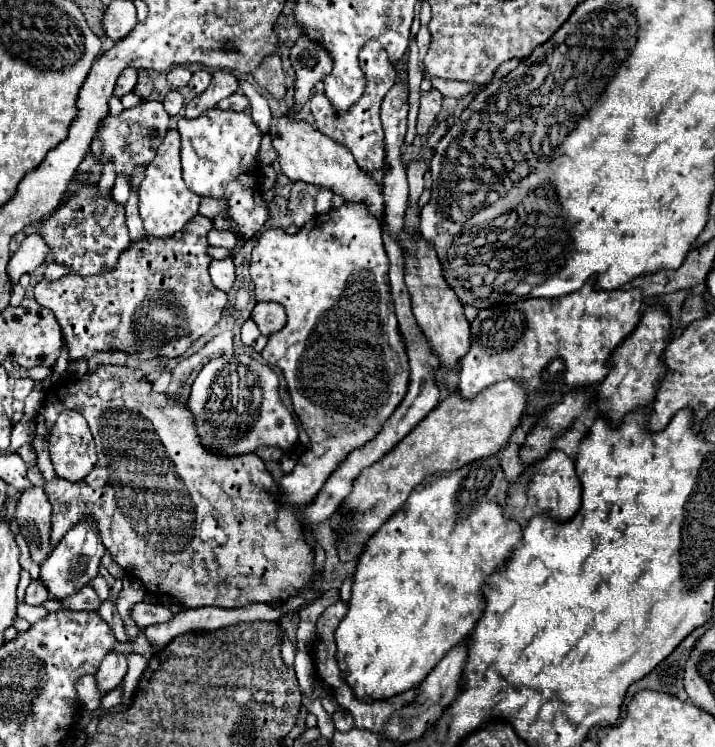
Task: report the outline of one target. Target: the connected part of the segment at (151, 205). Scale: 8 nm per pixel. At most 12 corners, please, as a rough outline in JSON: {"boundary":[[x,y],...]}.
{"boundary":[[166,133],[138,191],[146,235],[172,237],[202,197],[182,181],[180,133]]}

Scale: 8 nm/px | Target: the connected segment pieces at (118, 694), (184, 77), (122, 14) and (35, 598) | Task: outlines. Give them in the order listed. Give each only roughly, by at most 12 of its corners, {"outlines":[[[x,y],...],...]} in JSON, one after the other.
{"outlines":[[[120,683],[114,691],[102,699],[100,711],[112,709],[122,701],[124,685]],[[176,67],[168,73],[168,83],[176,89],[188,85],[192,73]],[[112,1],[102,27],[112,41],[126,37],[136,23],[132,1]],[[32,581],[24,595],[26,605],[42,605],[48,591],[40,581]]]}

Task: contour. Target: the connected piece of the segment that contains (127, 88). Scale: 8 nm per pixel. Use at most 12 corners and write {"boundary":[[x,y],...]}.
{"boundary":[[124,69],[114,95],[126,95],[136,85],[136,69]]}

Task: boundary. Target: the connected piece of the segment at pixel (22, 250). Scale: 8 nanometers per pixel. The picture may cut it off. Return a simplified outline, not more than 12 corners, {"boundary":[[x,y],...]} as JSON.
{"boundary":[[28,235],[8,263],[12,283],[40,267],[48,245]]}

